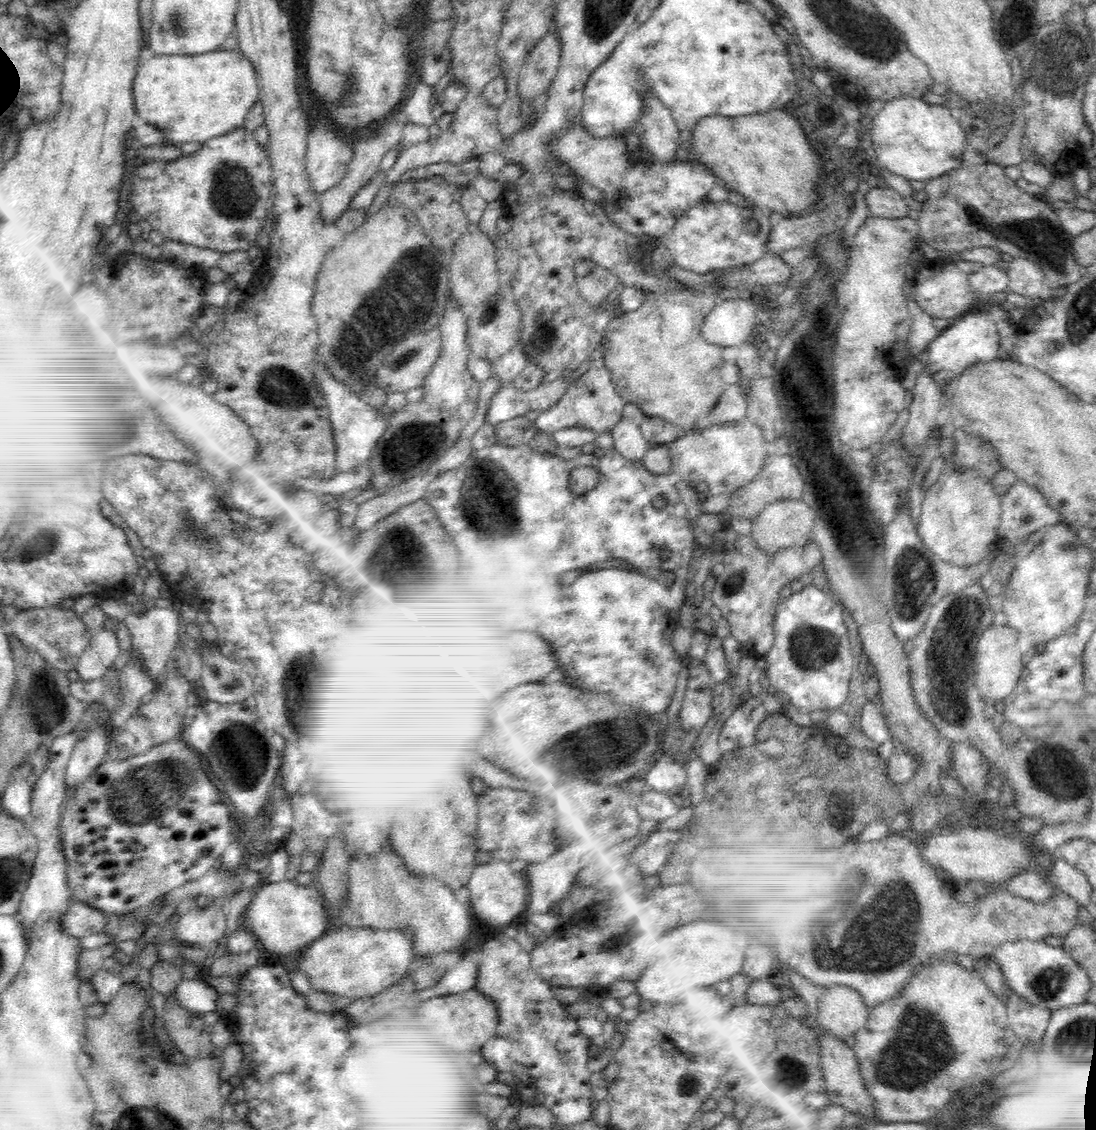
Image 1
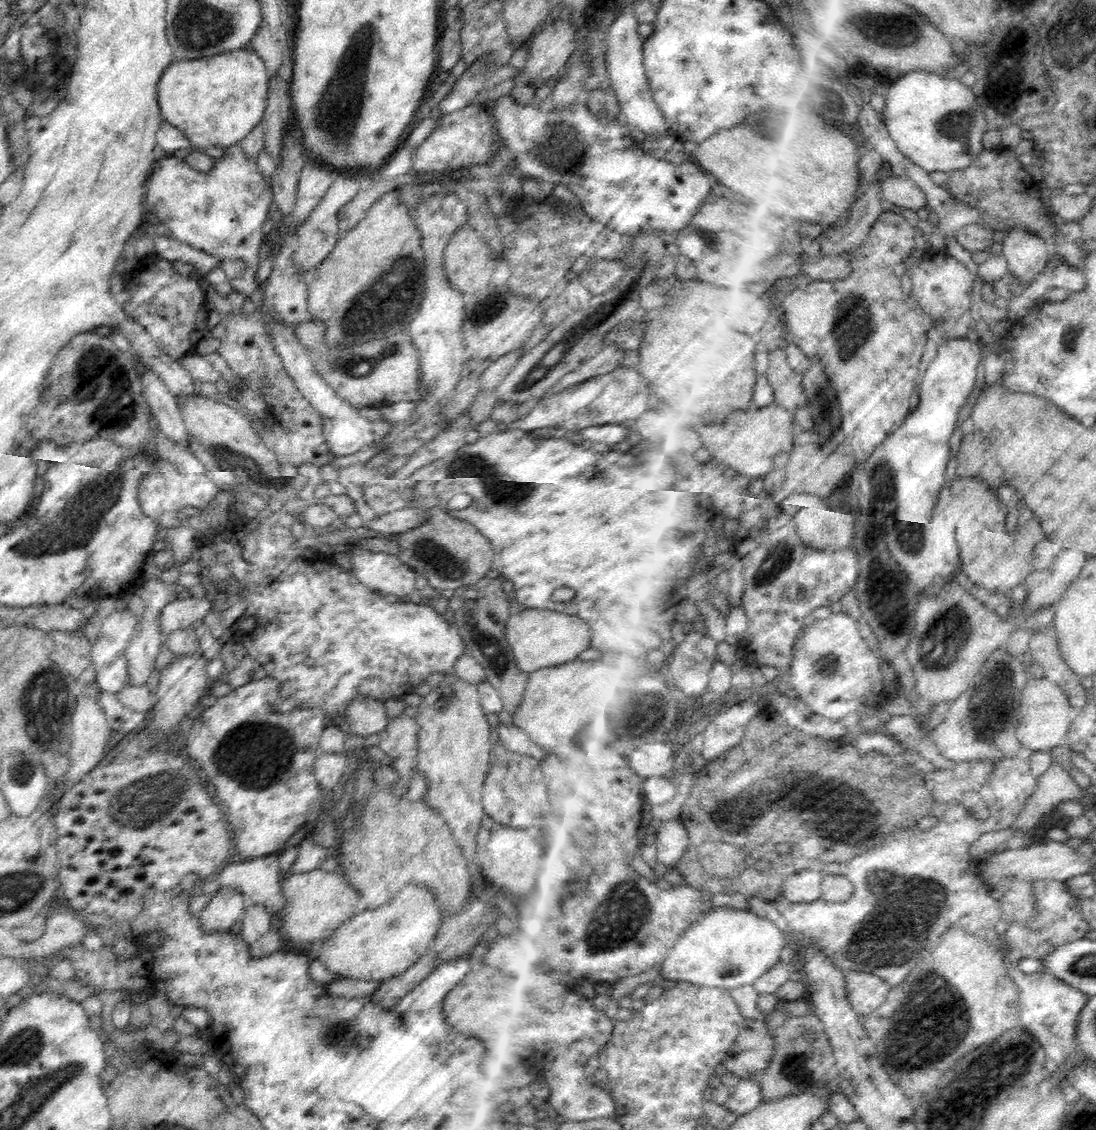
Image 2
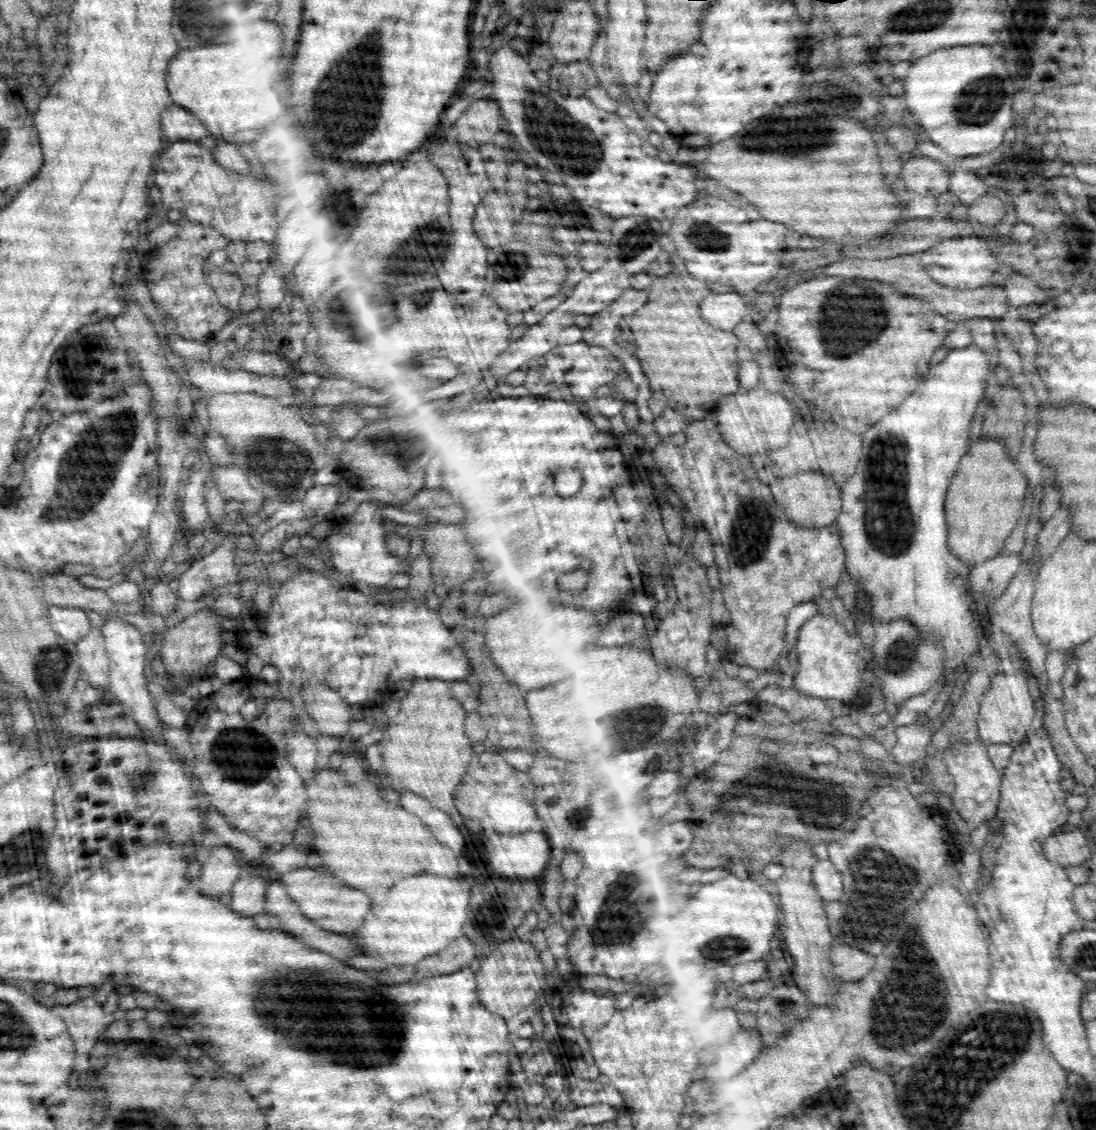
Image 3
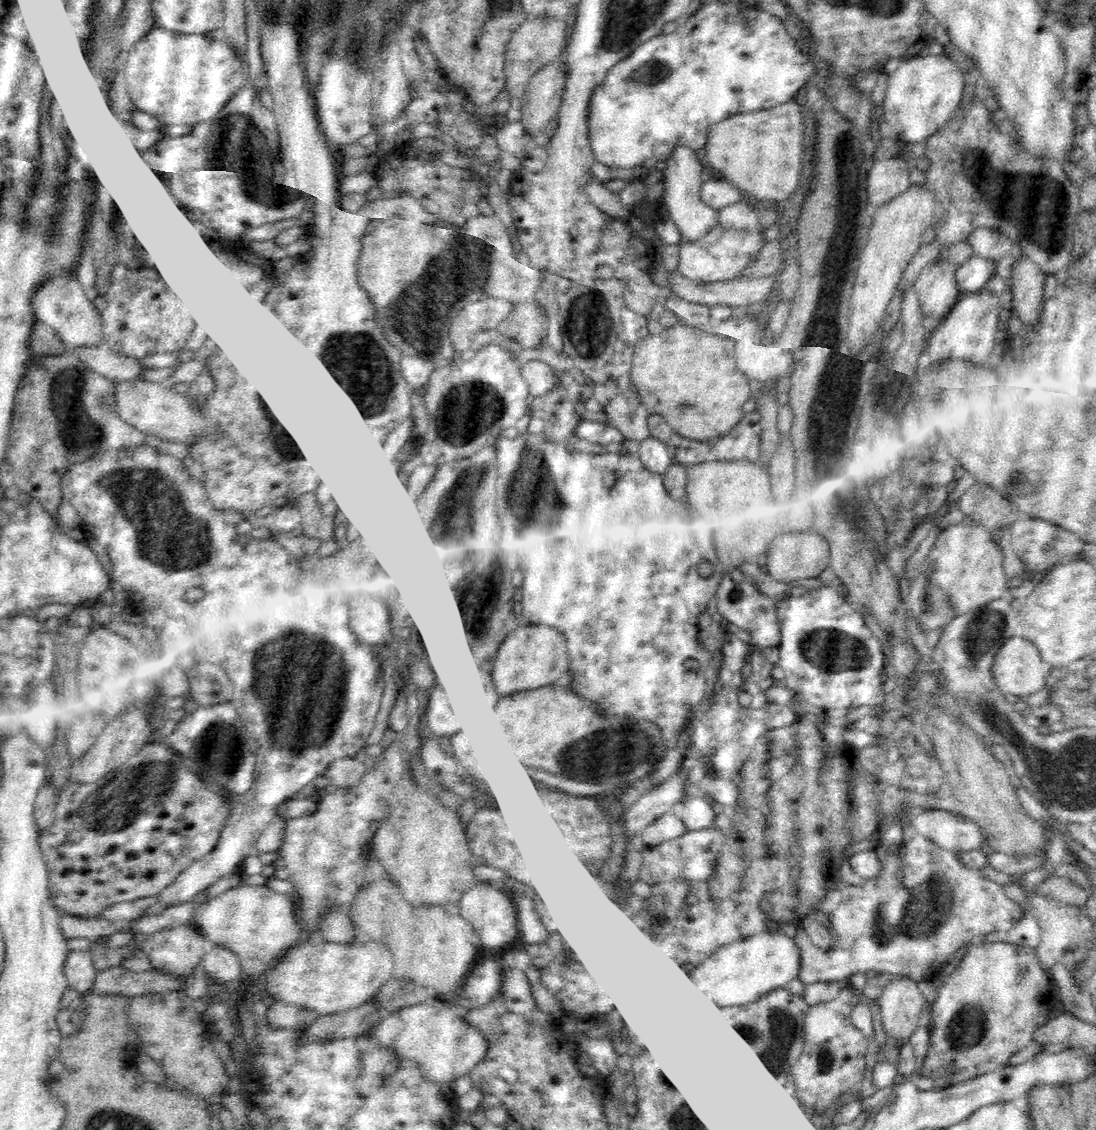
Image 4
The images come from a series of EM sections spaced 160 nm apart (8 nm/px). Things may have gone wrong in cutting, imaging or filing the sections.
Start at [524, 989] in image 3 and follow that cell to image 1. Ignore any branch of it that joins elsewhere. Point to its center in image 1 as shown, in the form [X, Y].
[462, 1023]

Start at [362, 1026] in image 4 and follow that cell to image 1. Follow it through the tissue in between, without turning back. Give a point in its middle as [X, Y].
[367, 1011]

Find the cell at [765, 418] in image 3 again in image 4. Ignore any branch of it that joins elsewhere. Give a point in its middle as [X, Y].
[726, 493]

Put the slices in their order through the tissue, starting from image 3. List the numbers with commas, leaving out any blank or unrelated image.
3, 2, 1, 4

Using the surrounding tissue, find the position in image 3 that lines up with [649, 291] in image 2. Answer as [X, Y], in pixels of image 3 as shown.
[635, 283]

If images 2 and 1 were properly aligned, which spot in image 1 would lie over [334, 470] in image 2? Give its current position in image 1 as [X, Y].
[351, 470]

